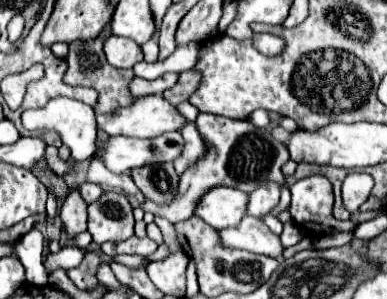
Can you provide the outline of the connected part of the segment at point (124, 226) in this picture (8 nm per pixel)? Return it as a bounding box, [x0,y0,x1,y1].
[88,191,134,245]

